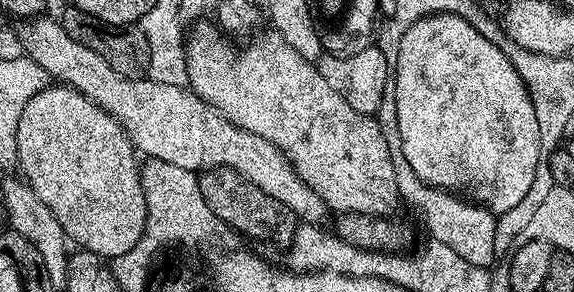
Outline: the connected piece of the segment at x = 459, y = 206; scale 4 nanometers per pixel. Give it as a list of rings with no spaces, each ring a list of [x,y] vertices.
[[[392,90],[383,93],[383,101],[379,101],[379,109],[375,116],[377,124],[383,129],[383,138],[387,140],[387,149],[391,149],[391,161],[395,165],[395,181],[397,193],[421,214],[425,227],[432,239],[449,246],[454,253],[459,253],[463,261],[471,261],[471,265],[489,269],[498,258],[495,253],[495,225],[497,216],[483,206],[472,201],[466,201],[448,191],[440,191],[437,187],[427,185],[415,177],[415,169],[403,154],[403,137],[399,137],[399,117],[395,117],[395,97]]]

